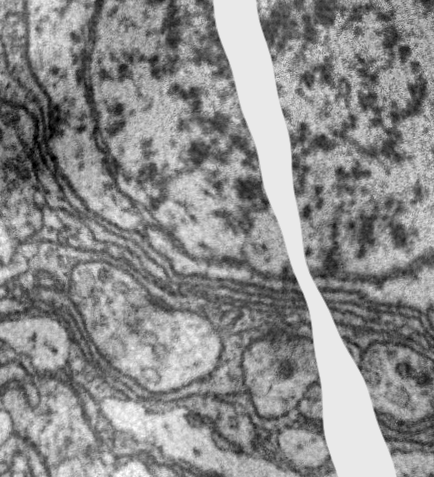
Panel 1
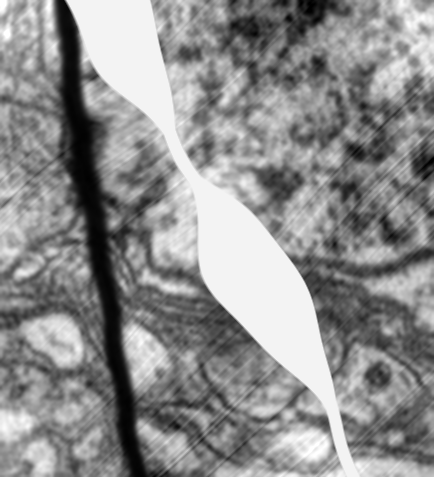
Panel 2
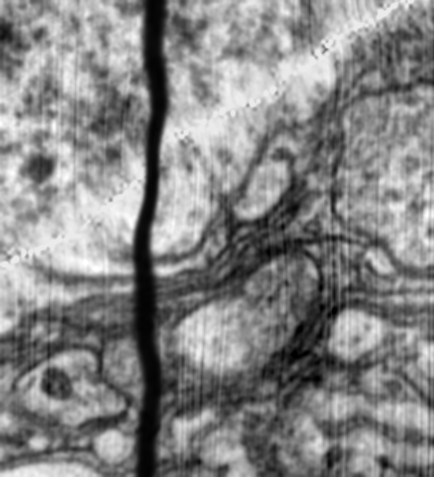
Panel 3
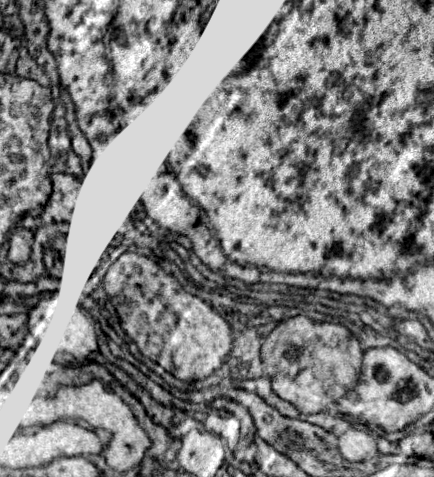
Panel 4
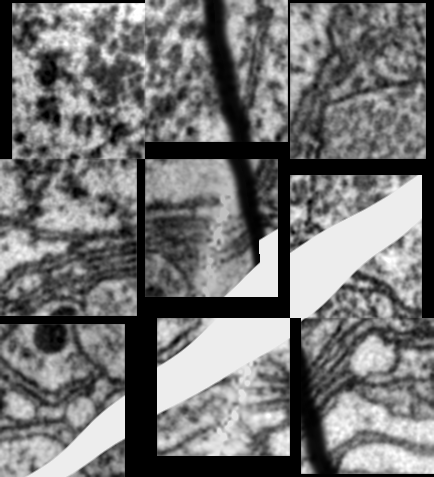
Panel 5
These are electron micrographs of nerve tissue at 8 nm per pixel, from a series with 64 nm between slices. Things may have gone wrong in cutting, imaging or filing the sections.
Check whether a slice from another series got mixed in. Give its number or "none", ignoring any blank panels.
none

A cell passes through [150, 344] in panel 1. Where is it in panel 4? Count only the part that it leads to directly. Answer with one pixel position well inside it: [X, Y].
[184, 335]

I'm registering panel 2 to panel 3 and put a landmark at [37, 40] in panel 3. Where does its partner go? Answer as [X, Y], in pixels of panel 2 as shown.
[427, 37]

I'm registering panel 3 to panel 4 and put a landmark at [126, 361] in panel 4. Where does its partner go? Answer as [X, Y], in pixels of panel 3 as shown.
[299, 356]

